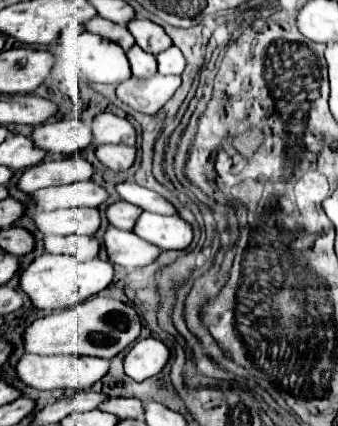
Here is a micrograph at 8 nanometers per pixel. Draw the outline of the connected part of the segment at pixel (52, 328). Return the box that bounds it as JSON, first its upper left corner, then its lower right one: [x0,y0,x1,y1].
[22,295,142,359]

